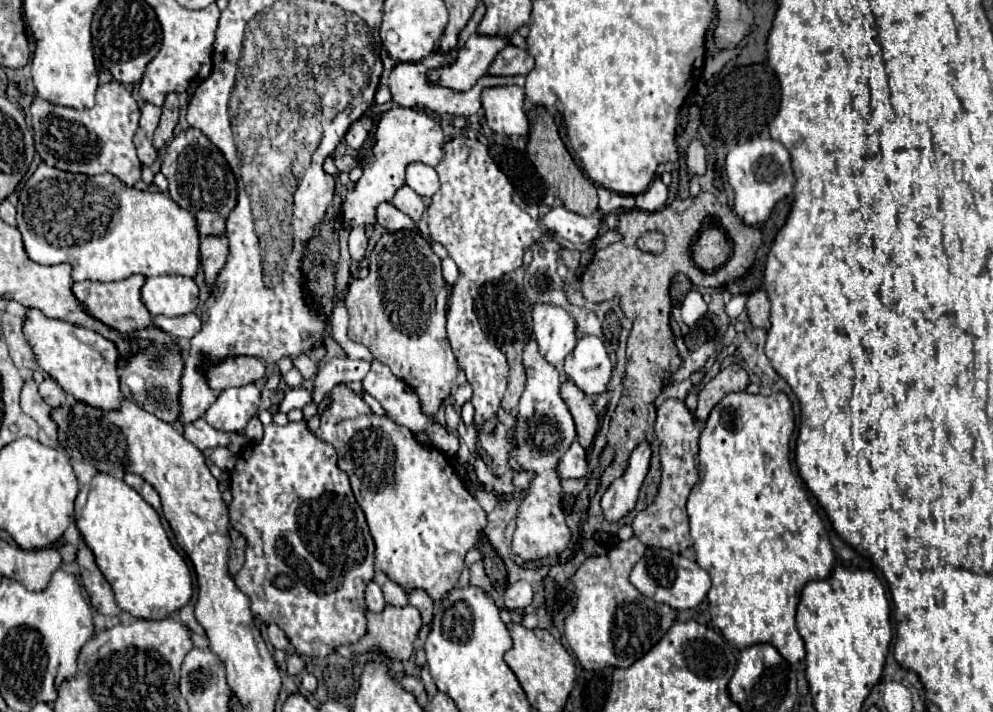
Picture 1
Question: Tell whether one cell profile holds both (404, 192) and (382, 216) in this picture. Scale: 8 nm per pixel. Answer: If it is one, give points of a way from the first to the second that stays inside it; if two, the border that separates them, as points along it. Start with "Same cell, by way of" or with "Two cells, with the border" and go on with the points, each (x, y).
Two cells, with the border (391, 202), (395, 207), (397, 207), (399, 211), (402, 211), (403, 213), (405, 213), (405, 215), (408, 215), (414, 222), (416, 222)

